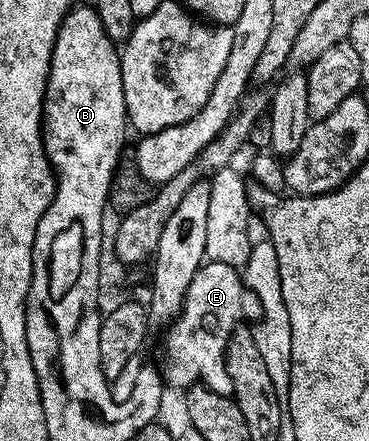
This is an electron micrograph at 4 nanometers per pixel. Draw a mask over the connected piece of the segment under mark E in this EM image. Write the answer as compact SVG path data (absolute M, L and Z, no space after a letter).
M207 260L196 271L186 292L186 302L182 304L181 314L173 325L182 329L182 325L190 325L190 317L198 317L198 329L202 329L202 337L206 337L206 341L202 341L202 357L206 357L206 361L214 361L214 365L206 365L206 361L202 361L202 369L160 369L169 388L171 385L174 389L185 391L191 385L199 384L194 373L202 373L201 384L225 397L233 394L232 379L226 370L226 344L232 331L240 325L238 316L242 313L242 293L244 294L244 281L237 268Z

